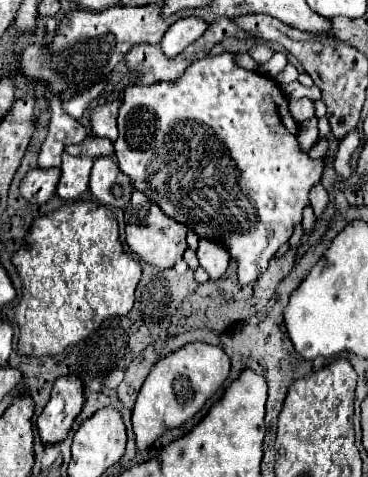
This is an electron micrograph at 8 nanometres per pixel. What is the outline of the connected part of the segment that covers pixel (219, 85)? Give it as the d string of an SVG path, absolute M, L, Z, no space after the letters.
M221 53L215 57L203 57L195 61L191 67L187 67L187 71L177 81L159 81L153 85L127 87L123 91L123 103L119 107L117 127L119 127L119 139L115 141L115 157L117 157L119 169L131 177L135 189L143 191L147 197L151 197L151 201L161 205L161 209L167 215L175 217L177 221L183 221L199 237L215 237L217 241L223 241L229 247L231 259L237 261L241 285L253 283L267 269L269 259L277 253L277 249L289 241L295 223L301 221L303 207L309 205L309 189L321 181L323 169L327 167L325 159L309 159L309 155L299 149L297 145L299 125L291 121L291 113L287 111L287 97L281 93L277 83L259 73L237 67L231 53Z

